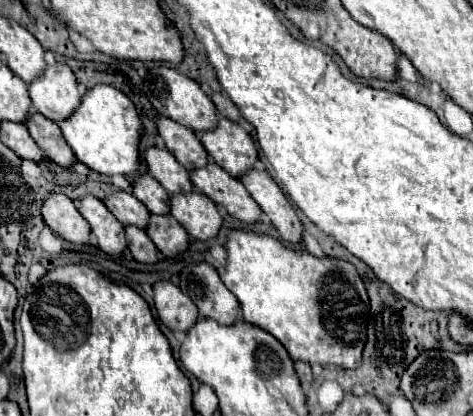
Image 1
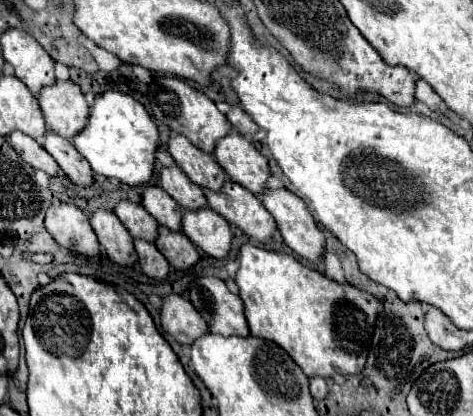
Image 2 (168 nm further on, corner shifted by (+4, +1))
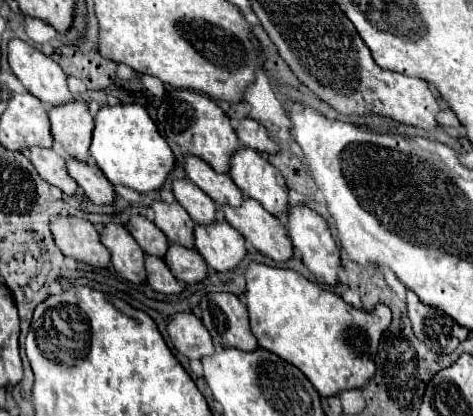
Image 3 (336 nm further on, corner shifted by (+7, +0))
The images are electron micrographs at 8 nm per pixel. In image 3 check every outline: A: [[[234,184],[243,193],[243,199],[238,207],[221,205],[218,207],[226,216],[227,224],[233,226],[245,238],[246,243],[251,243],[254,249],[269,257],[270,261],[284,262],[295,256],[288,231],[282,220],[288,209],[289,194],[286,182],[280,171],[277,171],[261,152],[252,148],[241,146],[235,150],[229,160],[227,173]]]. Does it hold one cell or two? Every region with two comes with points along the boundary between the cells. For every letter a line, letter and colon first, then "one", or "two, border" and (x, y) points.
A: two, border (243, 194), (245, 193), (256, 199), (268, 211), (282, 218)

